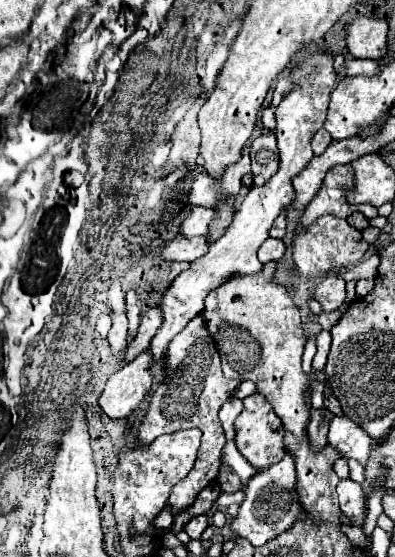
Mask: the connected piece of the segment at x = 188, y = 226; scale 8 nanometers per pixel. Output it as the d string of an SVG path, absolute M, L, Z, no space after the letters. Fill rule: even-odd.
M192 208L188 216L180 224L180 234L182 236L206 236L206 228L210 224L210 208Z

